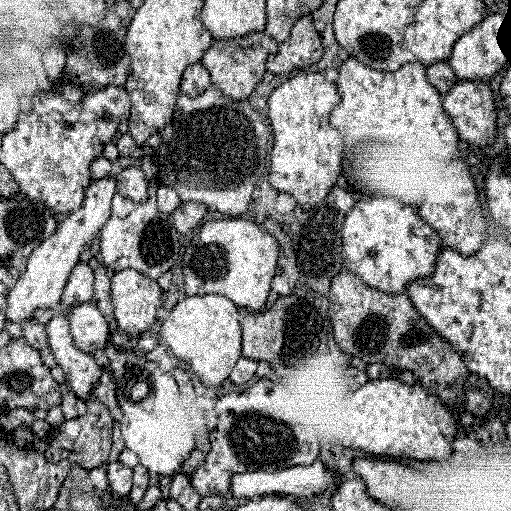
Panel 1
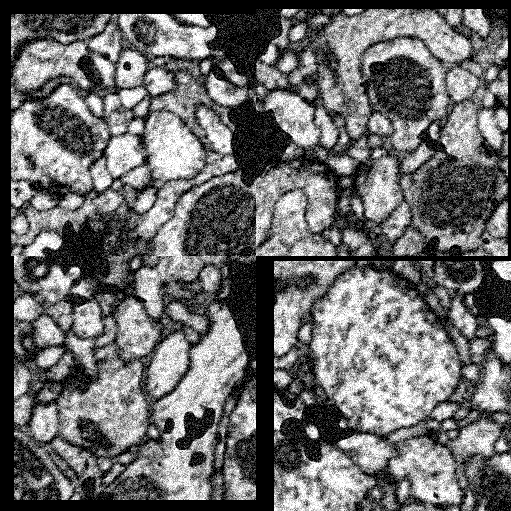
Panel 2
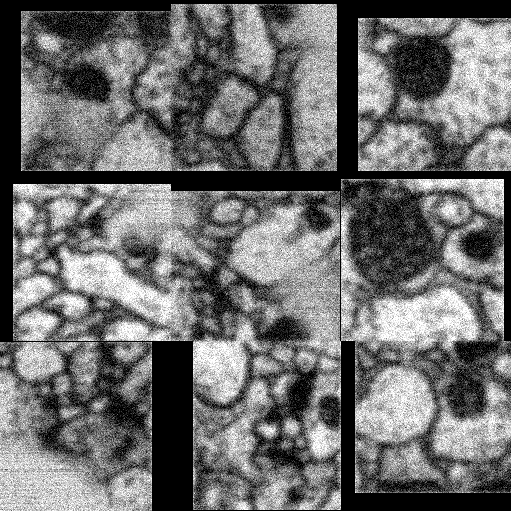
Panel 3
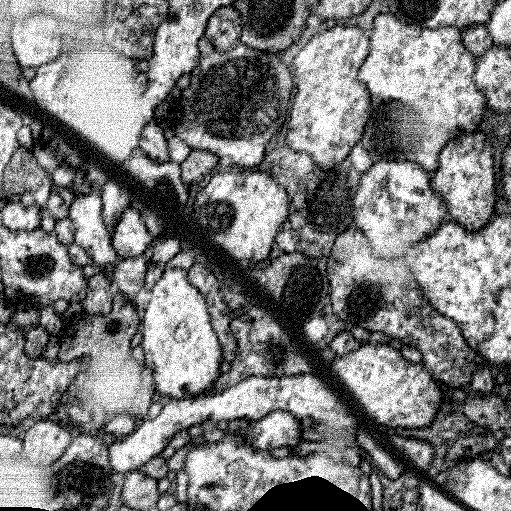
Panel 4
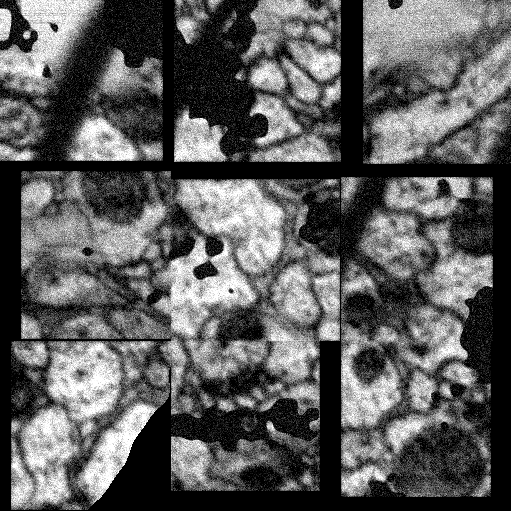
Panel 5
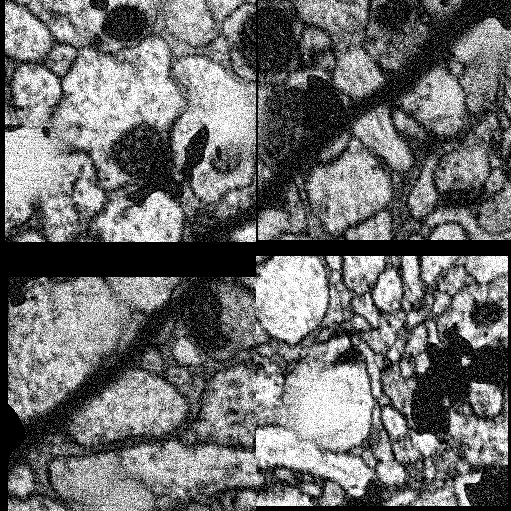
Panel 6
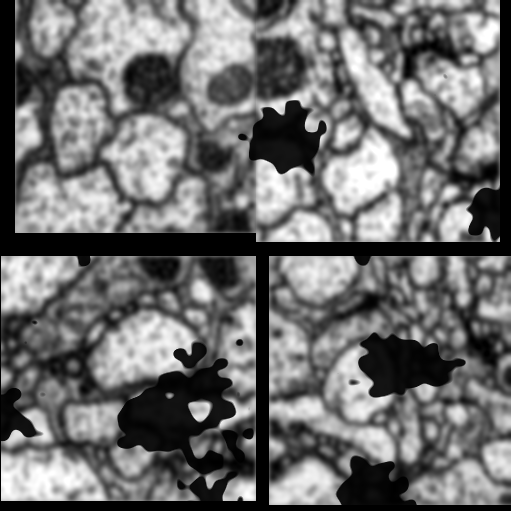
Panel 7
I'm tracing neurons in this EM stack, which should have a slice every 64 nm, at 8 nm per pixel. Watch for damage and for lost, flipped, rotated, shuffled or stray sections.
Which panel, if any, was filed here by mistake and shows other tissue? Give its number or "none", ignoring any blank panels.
2

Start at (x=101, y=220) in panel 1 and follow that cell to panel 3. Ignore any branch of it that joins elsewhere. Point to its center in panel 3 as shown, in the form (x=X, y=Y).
(x=98, y=275)

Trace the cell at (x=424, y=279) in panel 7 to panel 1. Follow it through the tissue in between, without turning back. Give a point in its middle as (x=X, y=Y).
(x=90, y=333)

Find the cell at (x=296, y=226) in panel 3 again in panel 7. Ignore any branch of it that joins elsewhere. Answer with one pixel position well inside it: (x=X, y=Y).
(x=363, y=381)

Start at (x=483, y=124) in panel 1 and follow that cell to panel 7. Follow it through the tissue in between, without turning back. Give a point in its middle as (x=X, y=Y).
(x=53, y=21)

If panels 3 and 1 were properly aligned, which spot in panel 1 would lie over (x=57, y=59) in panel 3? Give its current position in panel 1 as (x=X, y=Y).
(x=337, y=360)

